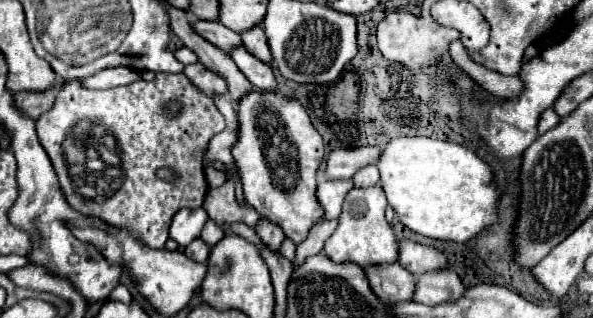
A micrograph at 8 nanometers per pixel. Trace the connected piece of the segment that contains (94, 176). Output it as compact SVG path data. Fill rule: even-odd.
M159 72L153 82L139 80L111 90L87 90L79 84L67 84L59 90L55 106L37 118L39 142L53 162L69 206L85 216L125 226L153 248L165 246L171 220L181 208L193 210L203 204L207 192L203 154L209 140L223 128L223 114L207 96L199 96L199 92L187 84L187 76L165 72ZM171 102L181 104L177 114L169 114L167 106ZM83 122L93 128L87 130L87 134L91 134L85 146L87 154L99 154L105 168L87 168L87 178L73 178L63 142L67 134ZM159 168L171 168L177 172L177 180L169 182L157 178Z

